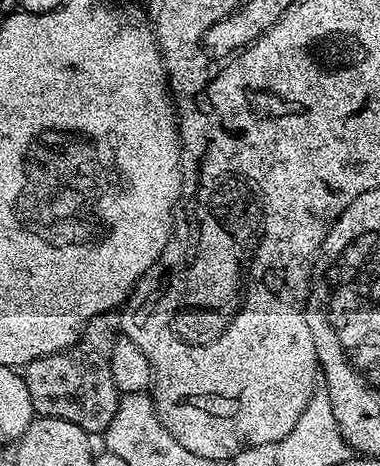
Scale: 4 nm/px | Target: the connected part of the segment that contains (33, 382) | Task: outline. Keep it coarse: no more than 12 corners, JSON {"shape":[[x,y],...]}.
{"shape":[[90,332],[21,375],[38,415],[103,434],[113,336]]}

